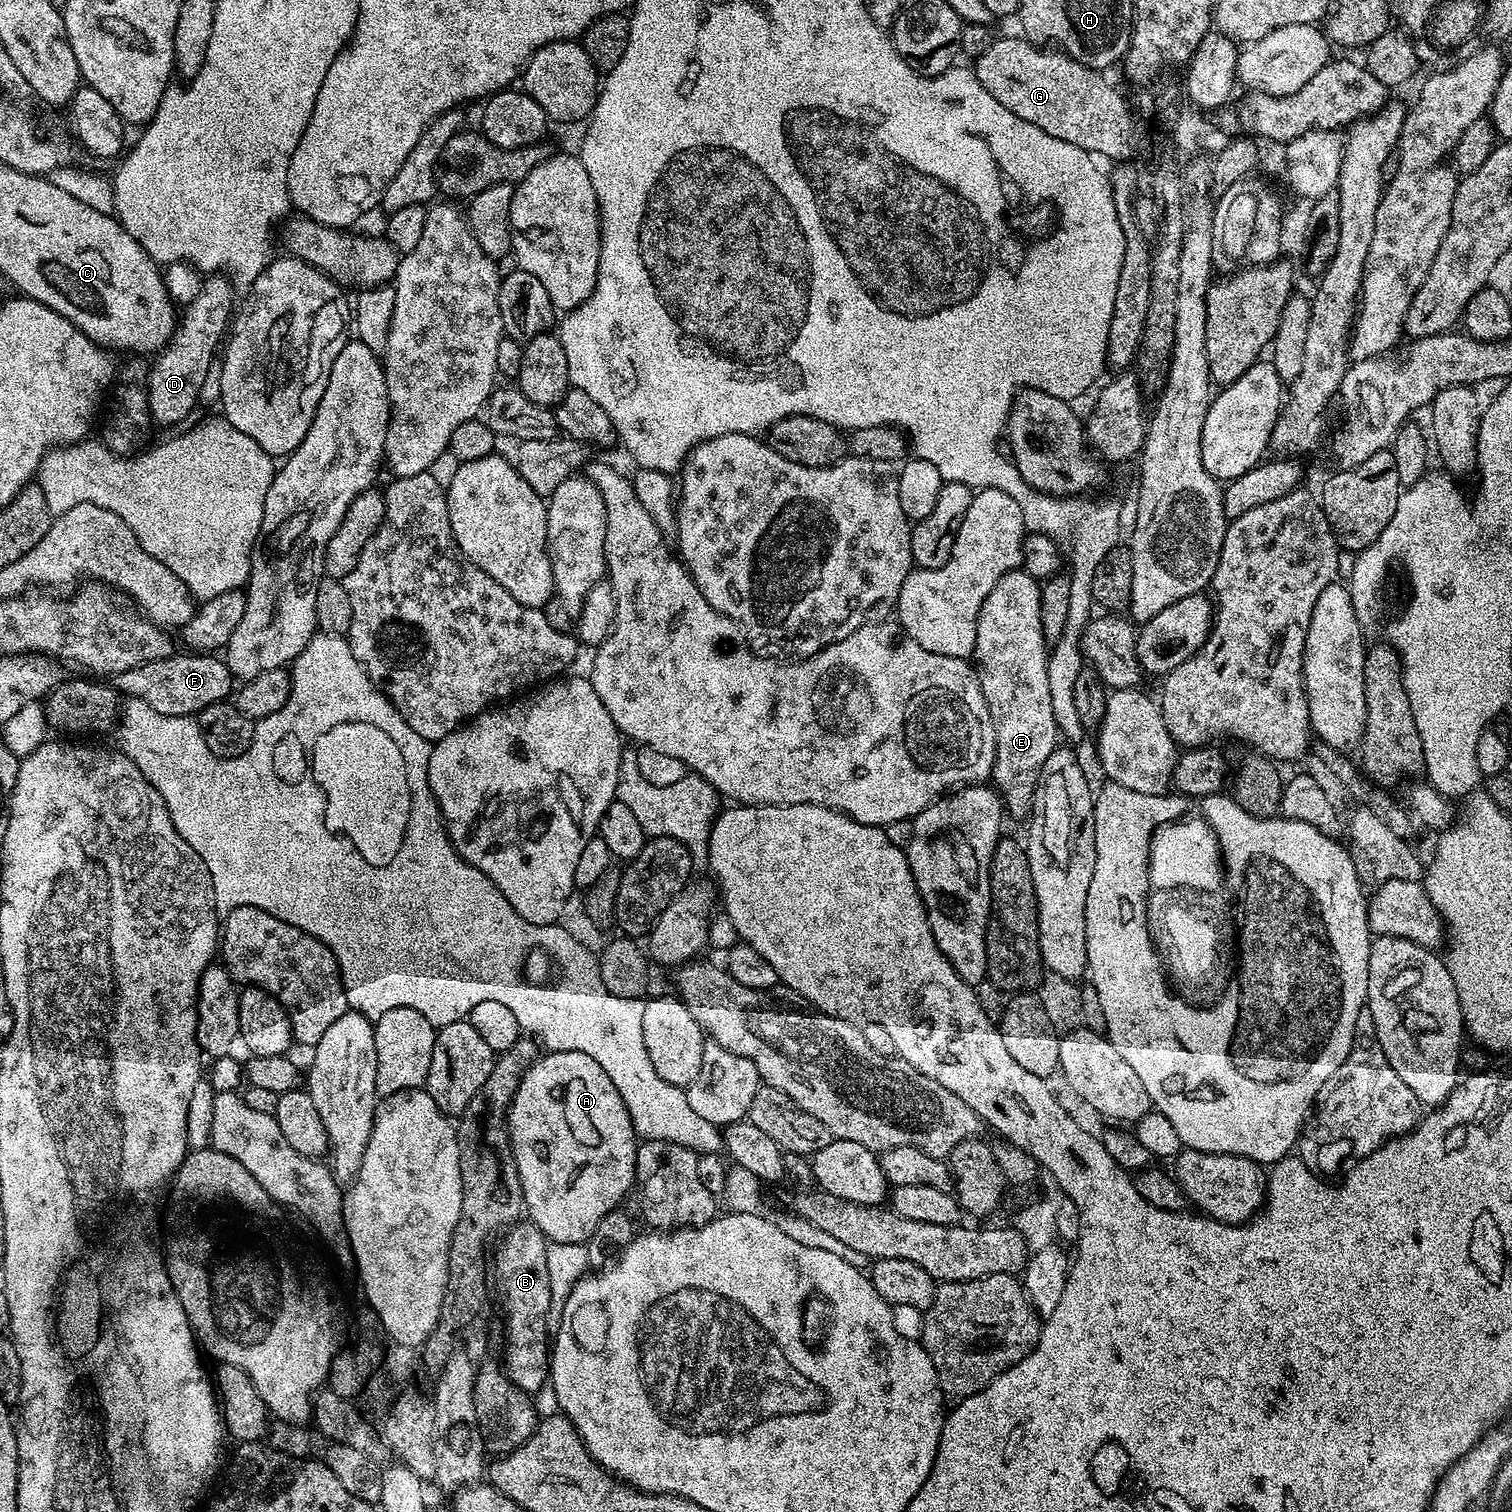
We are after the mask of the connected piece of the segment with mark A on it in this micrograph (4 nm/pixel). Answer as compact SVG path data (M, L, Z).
M551 1052L541 1055L526 1070L526 1074L520 1079L520 1085L508 1114L508 1136L512 1140L512 1153L518 1162L518 1174L524 1191L524 1206L526 1216L536 1229L551 1243L584 1244L589 1241L603 1218L612 1211L619 1209L627 1198L628 1191L633 1191L636 1184L636 1149L638 1137L634 1126L630 1122L630 1114L626 1110L626 1102L622 1102L622 1094L614 1090L614 1082L610 1082L610 1076L606 1074L590 1054L569 1054L567 1052Z

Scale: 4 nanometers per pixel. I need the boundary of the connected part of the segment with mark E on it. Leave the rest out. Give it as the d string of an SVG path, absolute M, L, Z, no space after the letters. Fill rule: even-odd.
M1017 570L1002 574L990 590L982 610L978 614L976 651L974 664L980 677L980 689L988 703L990 718L996 735L996 764L992 767L991 779L1000 793L1007 811L1016 816L1027 817L1032 810L1032 799L1042 770L1042 762L1058 747L1056 720L1058 713L1050 706L1050 678L1048 677L1048 653L1043 636L1042 619L1039 618L1041 581L1029 572Z

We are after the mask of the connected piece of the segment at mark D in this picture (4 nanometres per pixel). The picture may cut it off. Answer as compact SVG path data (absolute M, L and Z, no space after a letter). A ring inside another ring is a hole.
M208 274L203 277L196 297L183 305L176 331L169 338L167 346L155 353L153 360L156 361L148 368L148 413L157 425L176 424L195 410L200 400L200 391L208 380L212 359L215 356L217 359L218 349L234 319L236 296L237 289L233 288L229 277Z

